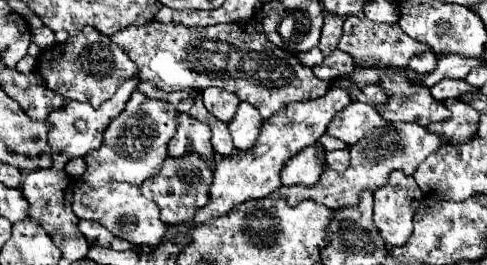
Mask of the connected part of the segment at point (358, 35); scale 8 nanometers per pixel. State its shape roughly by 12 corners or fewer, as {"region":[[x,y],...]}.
{"region":[[350,16],[338,48],[358,66],[408,66],[430,50],[398,24]]}

